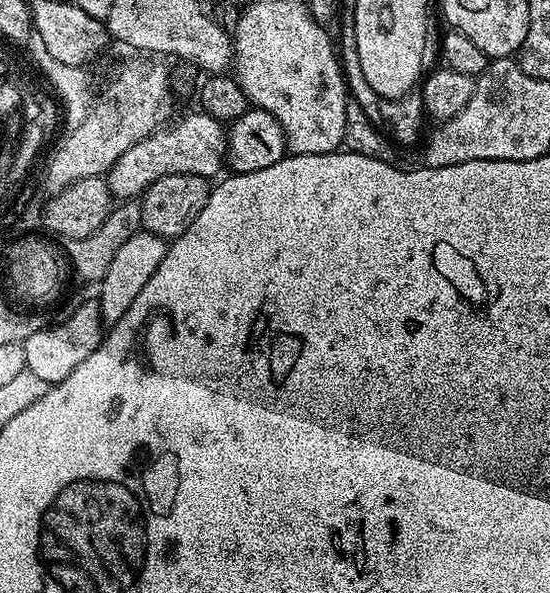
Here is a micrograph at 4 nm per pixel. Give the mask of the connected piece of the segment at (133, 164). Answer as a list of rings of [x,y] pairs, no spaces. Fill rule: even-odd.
[[[195,112],[195,114],[187,115],[186,118],[179,119],[174,126],[168,126],[154,130],[152,134],[139,140],[139,144],[131,144],[131,148],[127,148],[127,152],[123,152],[123,156],[119,156],[119,160],[115,160],[115,164],[107,175],[109,193],[114,199],[136,199],[147,187],[155,184],[155,180],[168,174],[194,174],[213,180],[222,173],[222,171],[220,172],[221,166],[223,170],[227,162],[227,130],[219,119],[213,119],[202,112]]]

